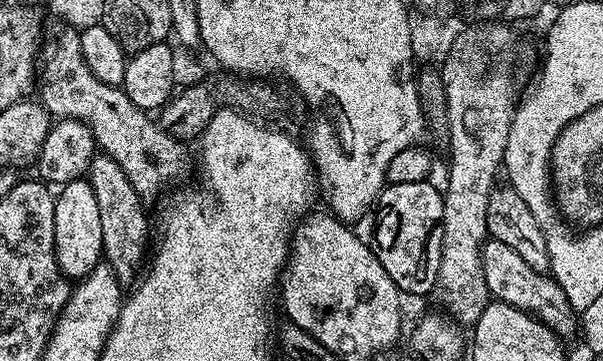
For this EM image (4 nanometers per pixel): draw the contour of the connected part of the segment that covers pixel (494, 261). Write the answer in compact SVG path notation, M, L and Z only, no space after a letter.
M484 242L482 251L482 271L486 275L486 287L495 300L506 303L510 307L518 307L523 313L531 313L546 327L550 327L561 339L577 336L578 313L572 309L566 299L566 291L558 287L558 283L548 273L536 273L514 247L506 247L506 243Z

